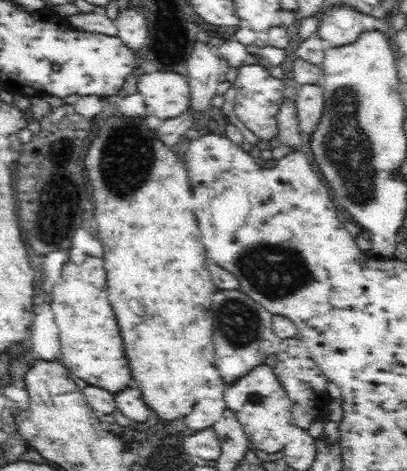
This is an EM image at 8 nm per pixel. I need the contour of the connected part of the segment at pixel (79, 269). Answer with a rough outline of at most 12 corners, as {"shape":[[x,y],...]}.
{"shape":[[66,262],[51,298],[73,376],[128,386],[104,266]]}

